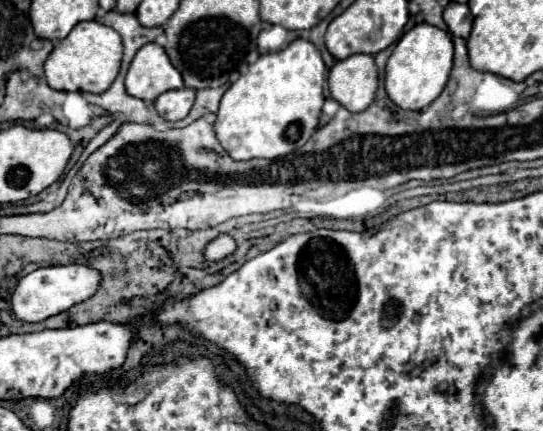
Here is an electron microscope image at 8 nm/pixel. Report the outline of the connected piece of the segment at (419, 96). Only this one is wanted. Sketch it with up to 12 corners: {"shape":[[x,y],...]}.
{"shape":[[417,24],[385,70],[387,96],[423,110],[453,66],[449,34]]}

